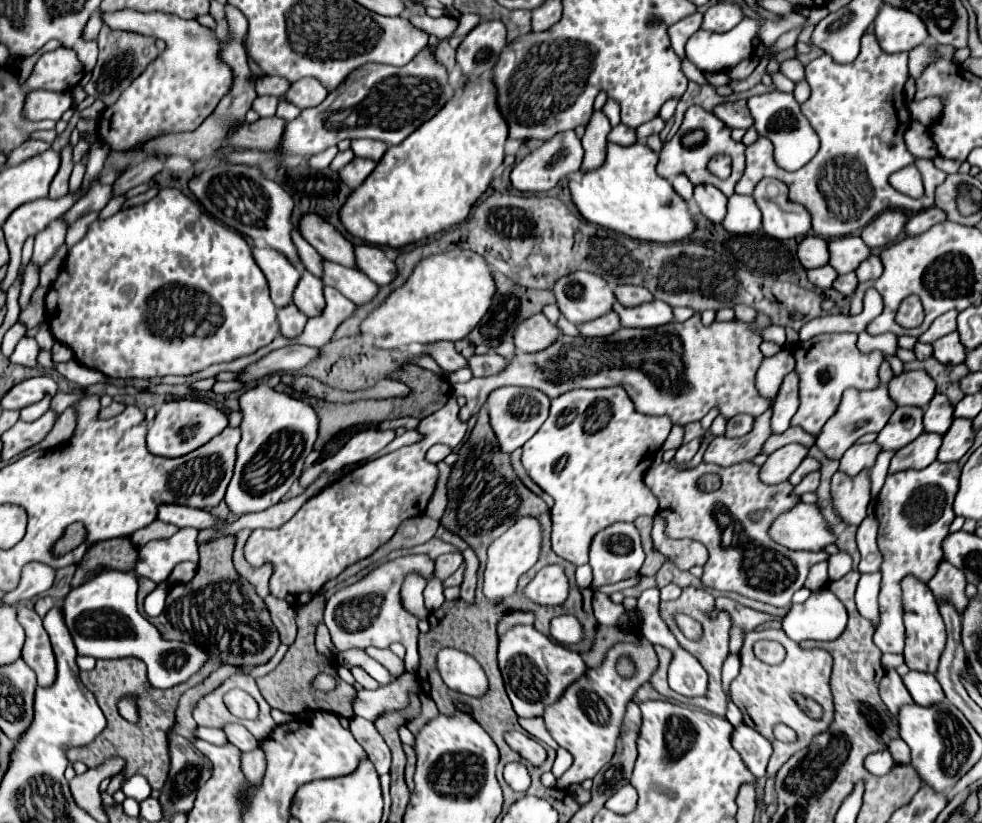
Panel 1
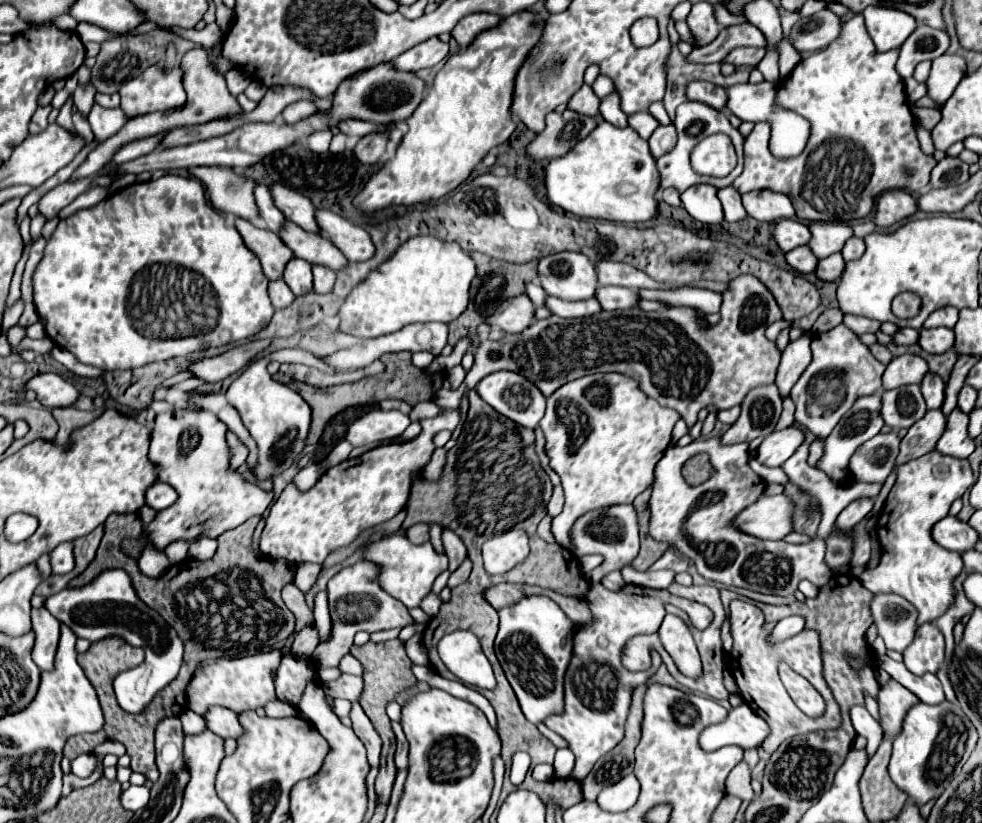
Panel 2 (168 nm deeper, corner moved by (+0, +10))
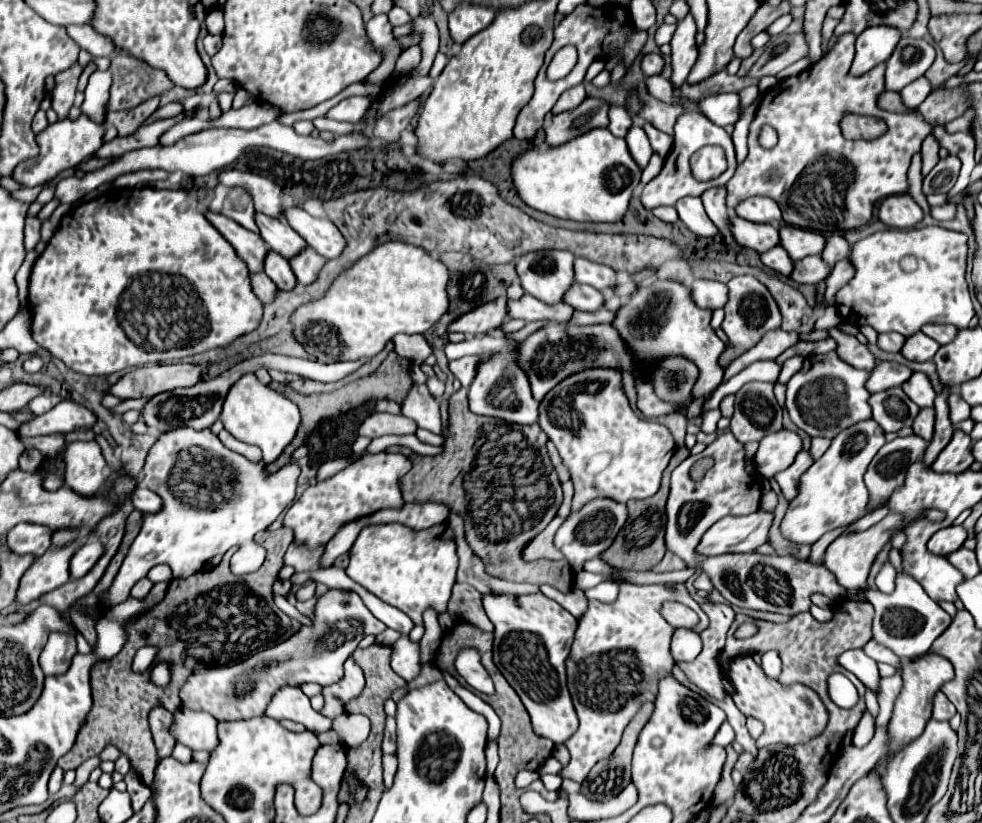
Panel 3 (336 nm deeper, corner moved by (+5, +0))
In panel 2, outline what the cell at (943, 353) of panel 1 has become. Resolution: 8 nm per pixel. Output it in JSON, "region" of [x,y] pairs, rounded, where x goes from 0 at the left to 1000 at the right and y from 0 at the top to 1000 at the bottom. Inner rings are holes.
{"region":[[[951,399],[937,401],[935,418],[947,430],[961,430],[971,420],[971,401],[969,399]]]}

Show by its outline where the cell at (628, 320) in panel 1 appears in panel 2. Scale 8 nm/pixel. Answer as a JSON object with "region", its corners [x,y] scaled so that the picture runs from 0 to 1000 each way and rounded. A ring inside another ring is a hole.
{"region":[[[613,348],[607,352],[607,365],[613,369],[615,377],[637,377],[637,374],[650,374],[652,360],[644,350],[631,350],[631,348]]]}

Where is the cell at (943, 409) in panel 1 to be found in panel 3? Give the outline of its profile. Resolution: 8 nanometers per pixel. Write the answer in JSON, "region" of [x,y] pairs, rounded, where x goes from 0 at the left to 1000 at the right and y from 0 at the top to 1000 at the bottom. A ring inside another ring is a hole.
{"region":[[[930,452],[928,459],[920,467],[920,476],[936,493],[936,496],[948,496],[952,486],[952,474],[946,464],[946,459],[940,452]]]}

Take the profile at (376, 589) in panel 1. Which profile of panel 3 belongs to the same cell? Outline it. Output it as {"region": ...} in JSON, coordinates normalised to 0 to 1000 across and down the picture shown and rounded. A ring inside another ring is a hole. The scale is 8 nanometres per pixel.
{"region":[[[333,717],[323,727],[315,761],[307,761],[298,773],[284,780],[282,785],[254,797],[249,802],[249,809],[247,804],[222,812],[217,808],[195,819],[184,836],[184,853],[188,860],[213,865],[223,877],[254,875],[258,870],[266,870],[270,868],[270,860],[280,841],[288,834],[307,836],[313,829],[335,834],[347,826],[349,807],[359,795],[366,778],[372,770],[384,773],[392,763],[394,761],[376,744],[366,722],[353,717]]]}

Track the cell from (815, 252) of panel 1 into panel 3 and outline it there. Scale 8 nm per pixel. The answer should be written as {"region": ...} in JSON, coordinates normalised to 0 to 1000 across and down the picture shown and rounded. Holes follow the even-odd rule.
{"region":[[[751,260],[742,262],[742,279],[751,296],[765,301],[769,306],[779,306],[793,296],[793,282],[789,275],[763,270]]]}

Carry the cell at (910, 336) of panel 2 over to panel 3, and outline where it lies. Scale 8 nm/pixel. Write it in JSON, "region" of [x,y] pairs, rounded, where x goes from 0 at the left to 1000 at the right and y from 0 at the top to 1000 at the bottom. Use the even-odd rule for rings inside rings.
{"region":[[[903,403],[903,406],[895,406],[893,411],[893,420],[901,428],[915,428],[918,420],[922,416],[922,408],[913,406],[913,403]]]}

